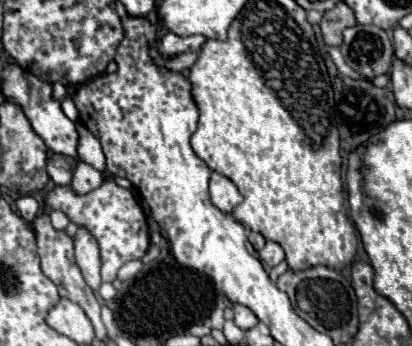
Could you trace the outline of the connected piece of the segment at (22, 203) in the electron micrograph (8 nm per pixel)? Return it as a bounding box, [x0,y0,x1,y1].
[16,195,40,223]

